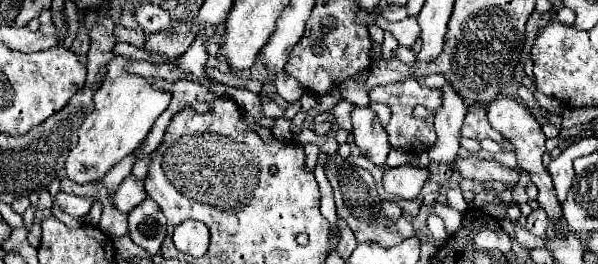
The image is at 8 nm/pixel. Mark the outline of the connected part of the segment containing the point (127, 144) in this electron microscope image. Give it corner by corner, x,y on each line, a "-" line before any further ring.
116,57
108,63
106,79
94,95
94,111
80,127
80,141
66,159
66,175
74,183
100,181
120,159
130,155
150,133
154,121
170,105
170,93
152,85
150,79
126,71
130,59

